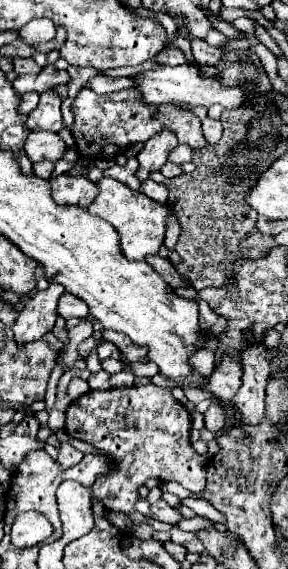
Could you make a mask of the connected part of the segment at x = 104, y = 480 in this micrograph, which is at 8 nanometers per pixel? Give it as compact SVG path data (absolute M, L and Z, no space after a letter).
M147 384L89 390L69 404L65 416L65 432L71 438L79 438L87 444L95 442L95 448L103 452L111 464L115 464L115 472L101 474L90 488L74 481L64 481L57 490L91 490L91 496L95 496L93 500L101 500L105 508L123 514L133 510L133 504L139 498L137 488L143 486L151 476L163 482L179 482L193 494L203 492L207 458L191 448L191 414L187 416L185 406L171 396L169 388L165 390L155 384Z

